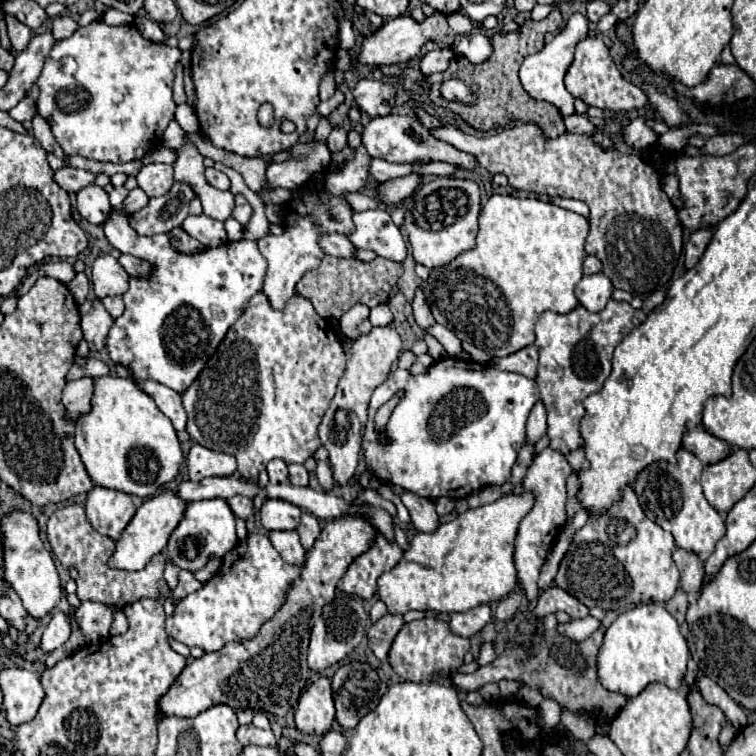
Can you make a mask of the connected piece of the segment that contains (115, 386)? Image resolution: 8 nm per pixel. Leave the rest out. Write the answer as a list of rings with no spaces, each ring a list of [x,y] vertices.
[[[120,376],[96,378],[92,408],[90,408],[90,412],[76,418],[74,446],[86,466],[90,480],[96,486],[120,490],[120,492],[134,494],[140,498],[152,496],[154,490],[158,490],[166,482],[174,480],[178,474],[178,468],[184,460],[176,430],[172,428],[170,420],[160,412],[160,408],[154,404],[154,400],[148,394],[138,390],[134,380],[120,378]]]

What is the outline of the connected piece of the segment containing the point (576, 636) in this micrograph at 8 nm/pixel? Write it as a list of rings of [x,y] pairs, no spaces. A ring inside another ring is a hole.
[[[586,616],[586,618],[576,618],[576,620],[570,620],[566,624],[560,624],[558,622],[558,634],[574,640],[574,642],[580,642],[584,638],[588,638],[594,630],[600,628],[600,622],[592,616]]]

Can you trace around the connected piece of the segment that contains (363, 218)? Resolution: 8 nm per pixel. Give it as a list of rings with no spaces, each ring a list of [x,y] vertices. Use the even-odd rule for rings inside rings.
[[[364,210],[352,216],[356,230],[348,236],[354,248],[372,250],[394,262],[404,262],[406,244],[388,210]]]

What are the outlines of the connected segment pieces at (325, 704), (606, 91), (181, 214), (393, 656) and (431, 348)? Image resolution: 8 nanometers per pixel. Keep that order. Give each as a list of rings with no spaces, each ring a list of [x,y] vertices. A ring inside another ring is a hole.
[[[318,678],[298,700],[296,728],[302,734],[324,734],[334,720],[334,700],[328,678]]]
[[[588,36],[582,42],[578,42],[576,46],[576,54],[574,60],[566,72],[564,84],[568,88],[568,92],[574,98],[584,100],[588,106],[596,106],[596,108],[608,108],[614,112],[634,112],[634,110],[642,110],[648,102],[646,94],[636,86],[630,84],[620,70],[616,68],[614,60],[610,58],[608,48],[604,46],[604,42],[596,36]]]
[[[176,182],[168,194],[152,198],[142,210],[130,214],[130,226],[140,236],[168,234],[188,216],[188,204],[192,198],[192,188]]]
[[[432,616],[424,620],[414,620],[402,626],[402,630],[396,634],[390,652],[388,652],[388,662],[394,668],[394,672],[410,682],[428,682],[436,678],[440,672],[448,674],[456,668],[462,666],[464,654],[470,650],[468,638],[456,636],[450,632],[446,622],[440,622]]]
[[[424,334],[424,342],[428,344],[428,354],[430,354],[434,360],[442,360],[442,358],[448,356],[446,350],[442,348],[442,344],[438,344],[438,340],[434,340],[434,336]]]

